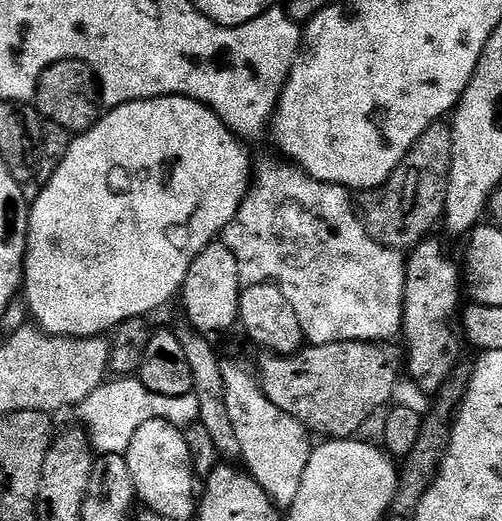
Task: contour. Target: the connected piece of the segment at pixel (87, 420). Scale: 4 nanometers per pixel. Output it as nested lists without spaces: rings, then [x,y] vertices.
[[[115,377],[103,384],[84,403],[80,403],[77,414],[82,430],[87,432],[91,446],[99,455],[126,456],[129,441],[133,441],[133,433],[145,425],[145,421],[163,419],[175,427],[186,429],[192,424],[198,424],[198,401],[193,394],[181,397],[161,397],[149,389],[137,377]]]

